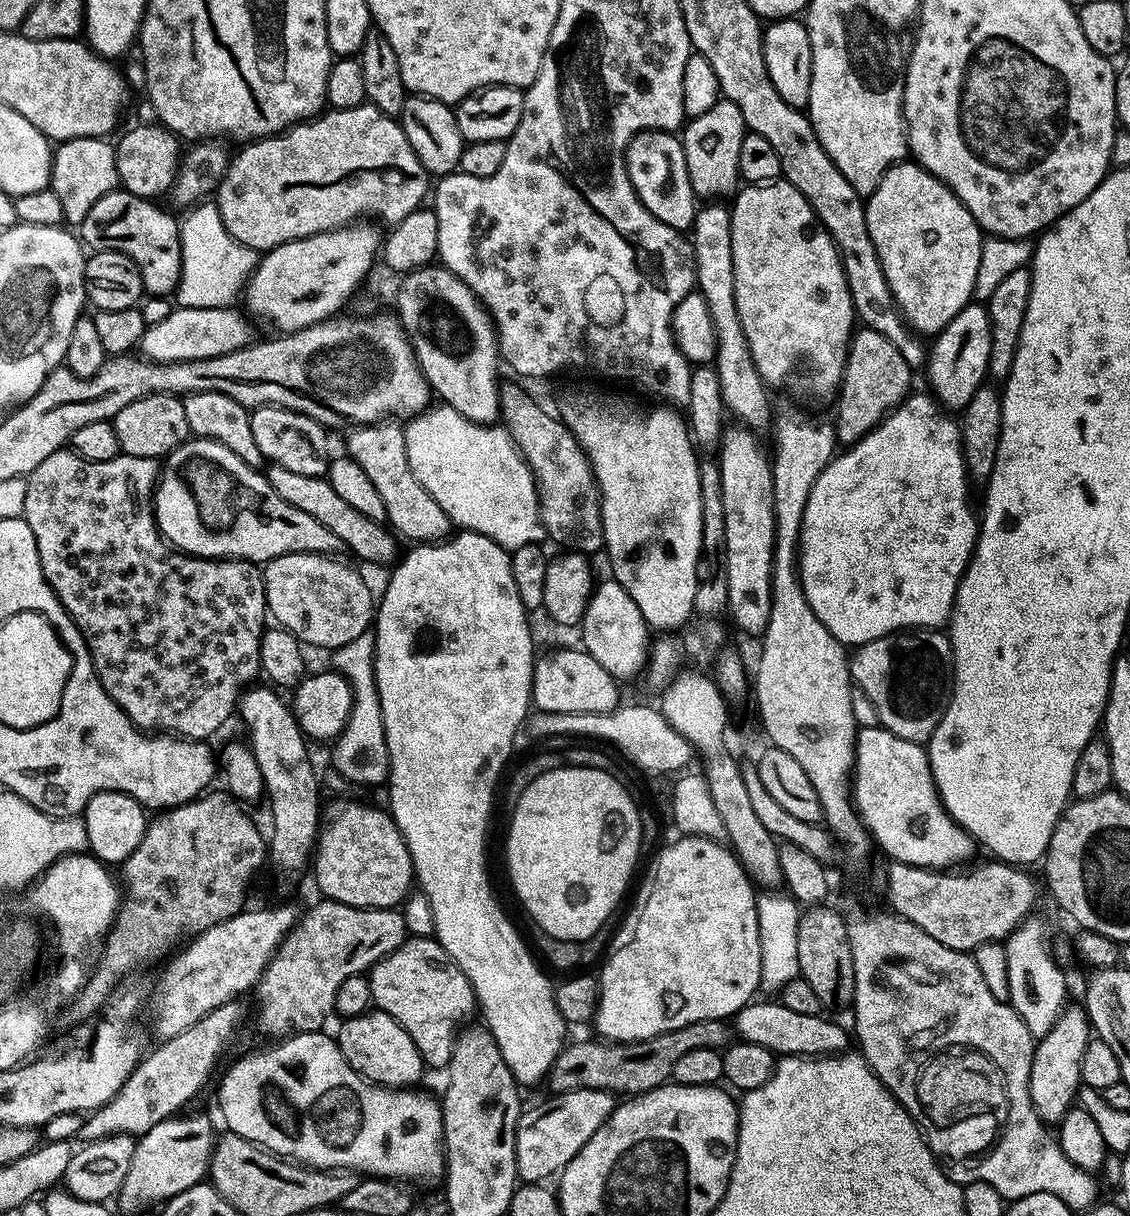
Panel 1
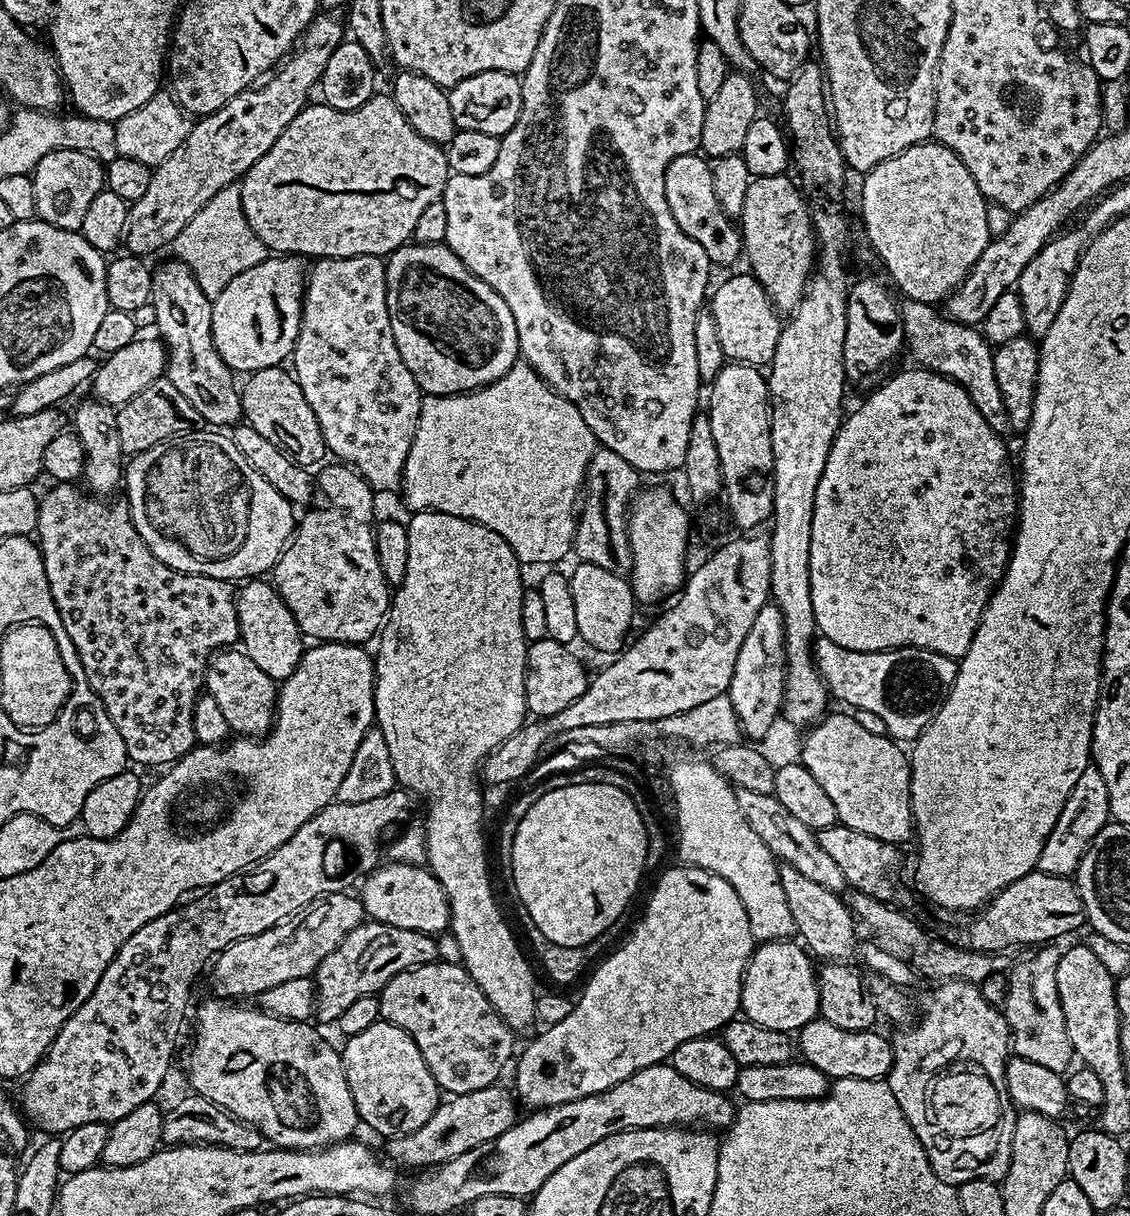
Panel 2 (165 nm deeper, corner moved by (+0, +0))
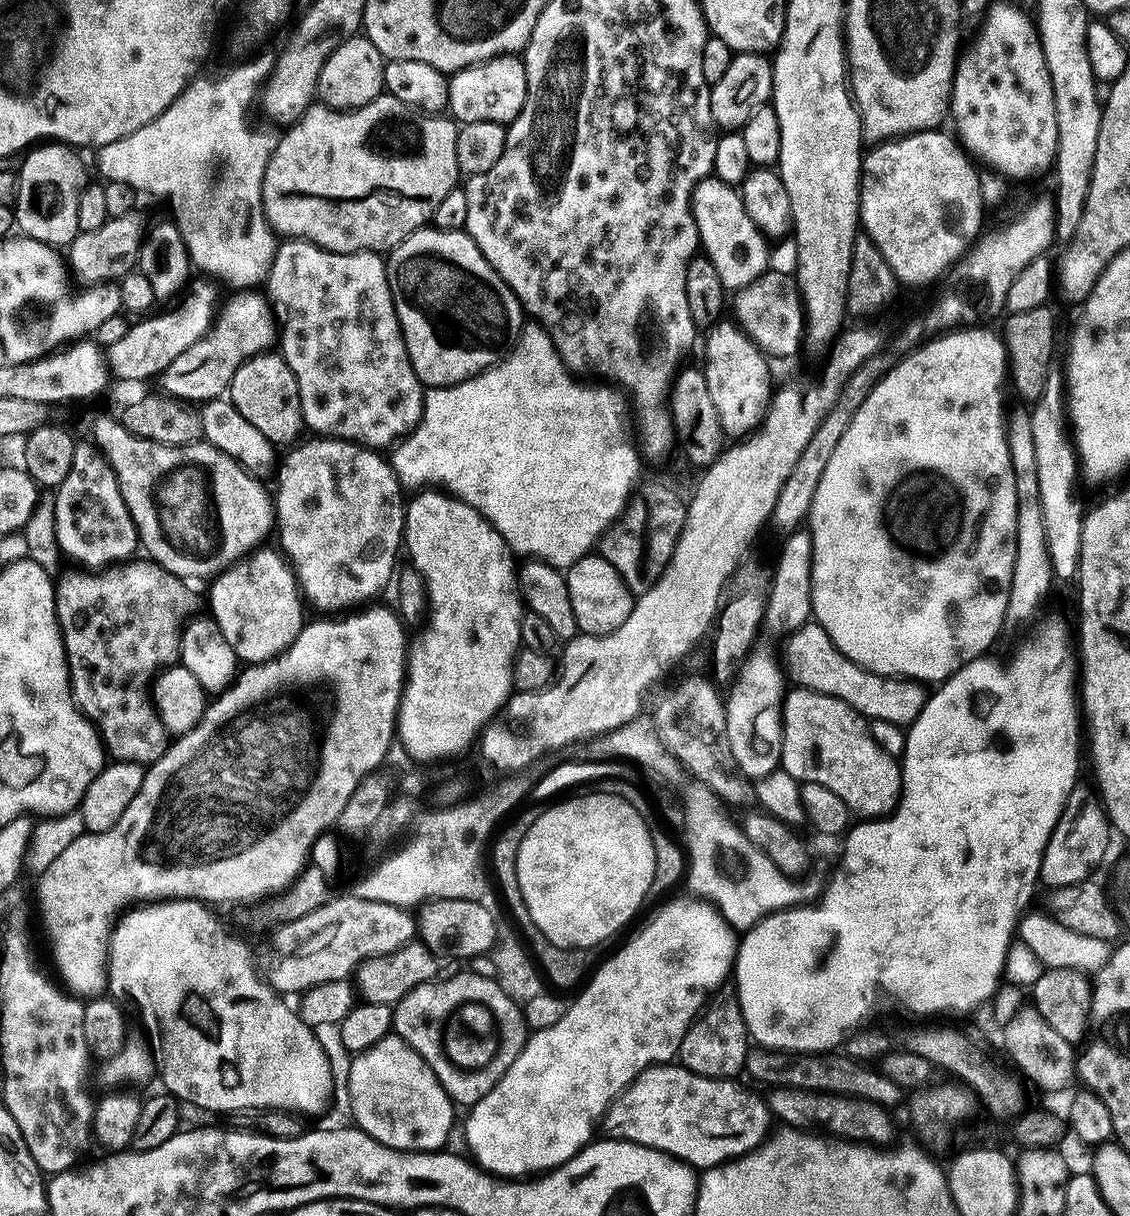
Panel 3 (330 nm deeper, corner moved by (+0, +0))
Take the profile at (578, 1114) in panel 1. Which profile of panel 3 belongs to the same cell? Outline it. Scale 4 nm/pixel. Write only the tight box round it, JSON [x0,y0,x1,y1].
[602,1062,774,1170]

